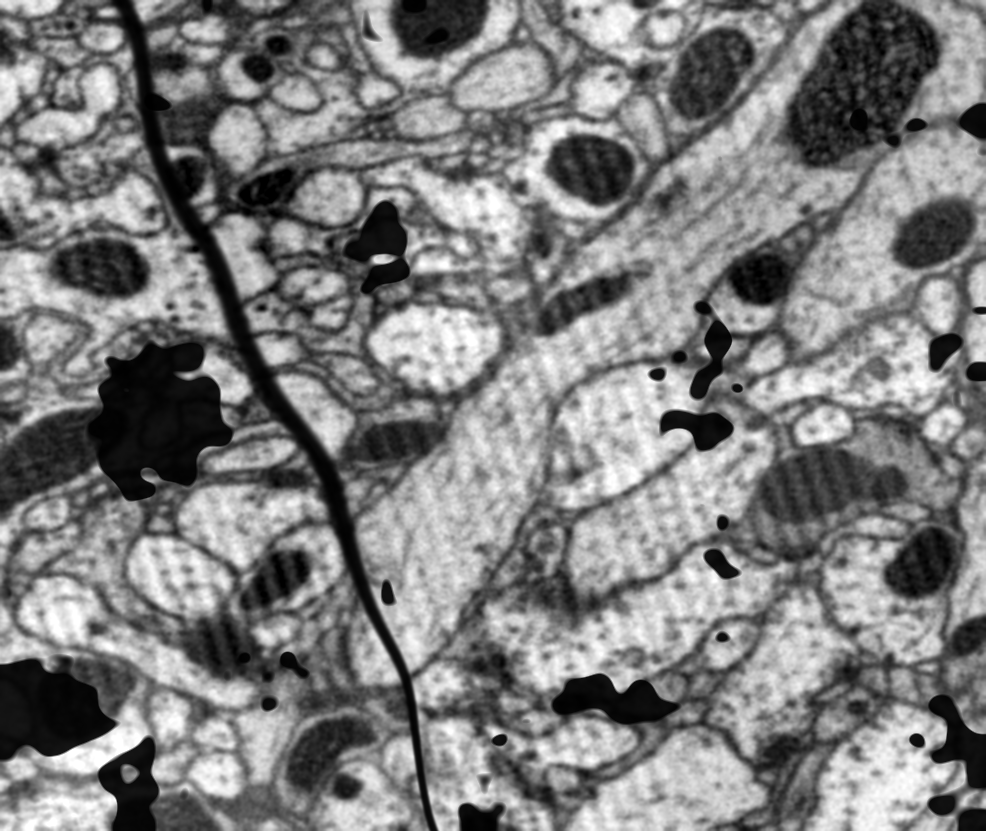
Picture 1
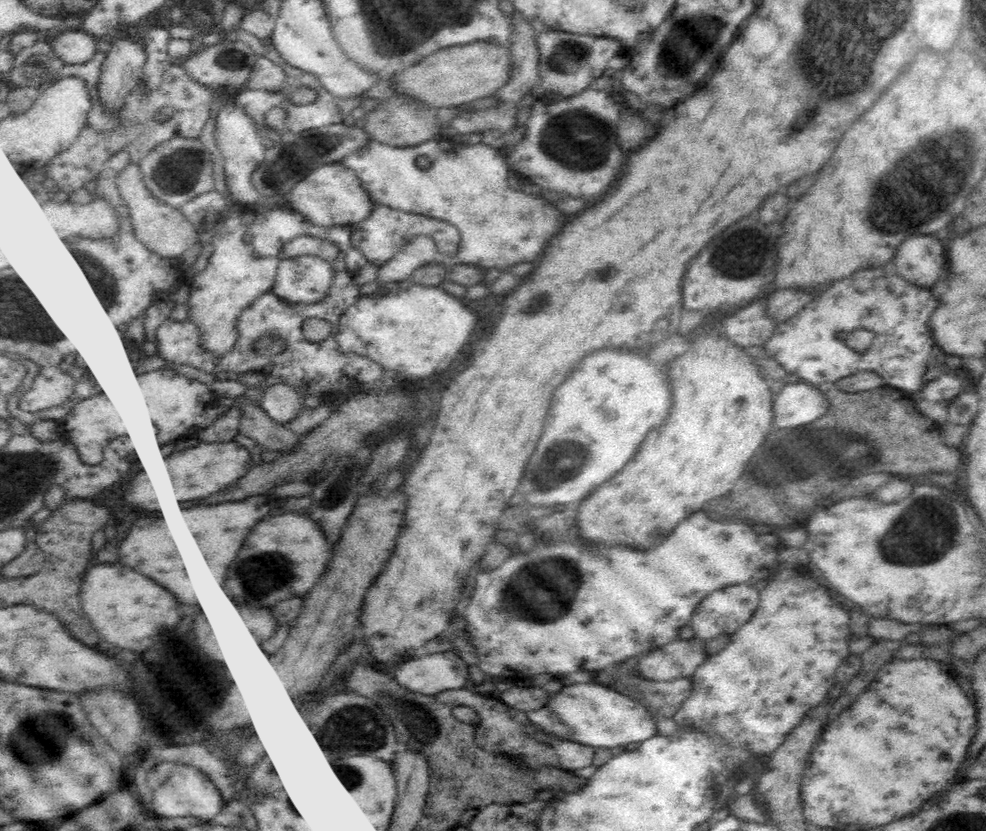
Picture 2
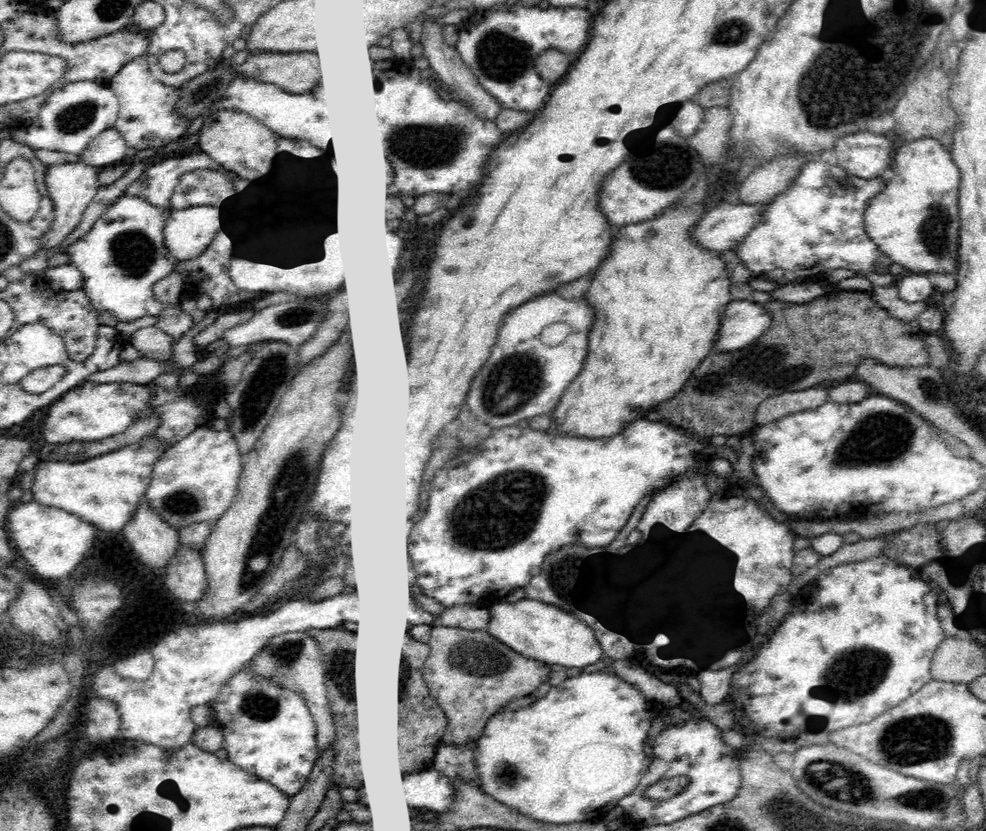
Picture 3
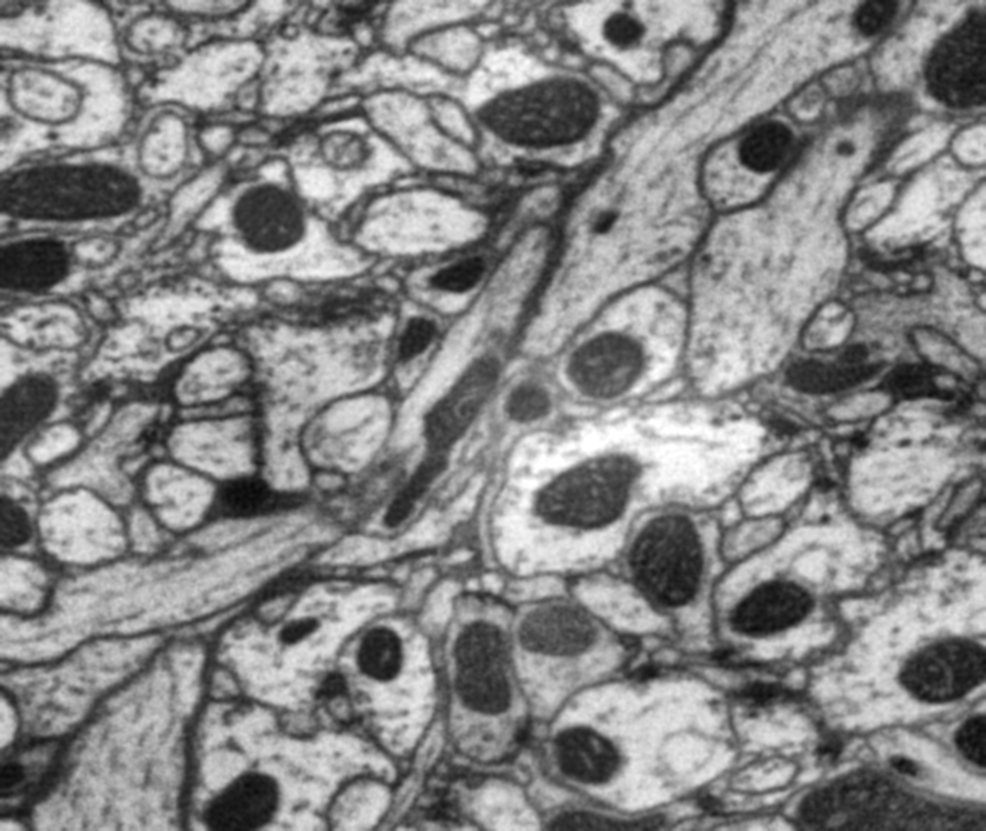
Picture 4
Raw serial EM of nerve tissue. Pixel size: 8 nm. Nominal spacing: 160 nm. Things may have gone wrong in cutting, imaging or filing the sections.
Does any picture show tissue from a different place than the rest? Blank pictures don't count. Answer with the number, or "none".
none

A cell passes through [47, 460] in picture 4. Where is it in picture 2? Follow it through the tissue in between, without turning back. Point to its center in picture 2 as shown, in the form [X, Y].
[8, 546]

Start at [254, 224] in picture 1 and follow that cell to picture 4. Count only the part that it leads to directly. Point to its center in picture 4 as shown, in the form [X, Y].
[264, 233]

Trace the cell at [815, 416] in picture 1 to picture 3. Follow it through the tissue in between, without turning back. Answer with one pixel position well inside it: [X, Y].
[746, 322]

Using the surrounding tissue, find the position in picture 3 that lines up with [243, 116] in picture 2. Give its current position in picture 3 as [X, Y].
[140, 61]

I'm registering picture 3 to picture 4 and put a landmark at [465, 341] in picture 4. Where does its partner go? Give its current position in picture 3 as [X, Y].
[318, 371]

